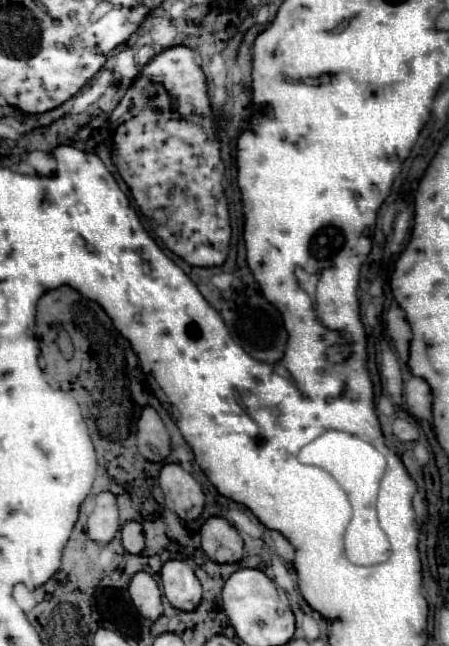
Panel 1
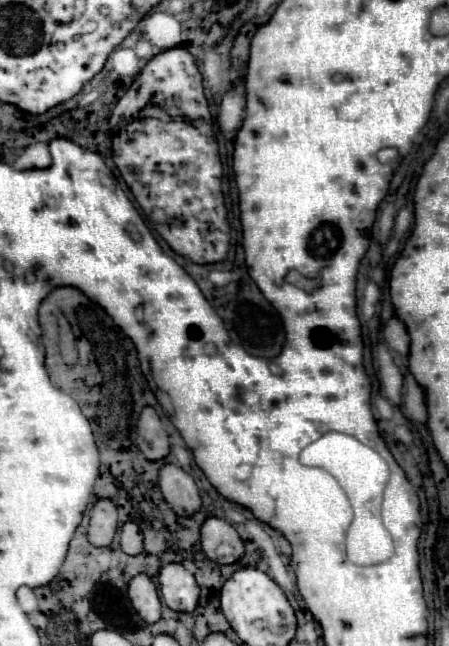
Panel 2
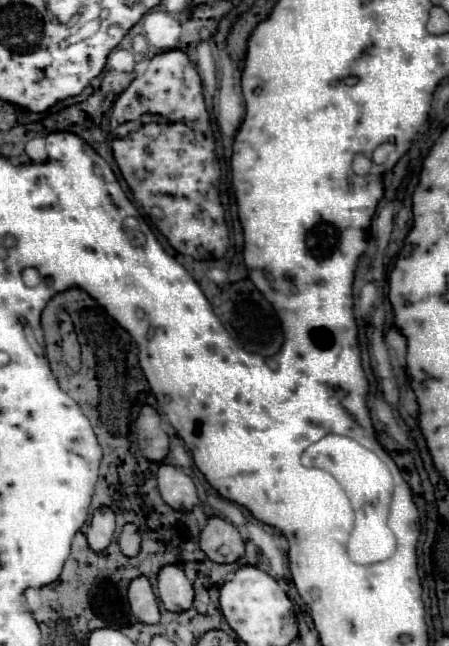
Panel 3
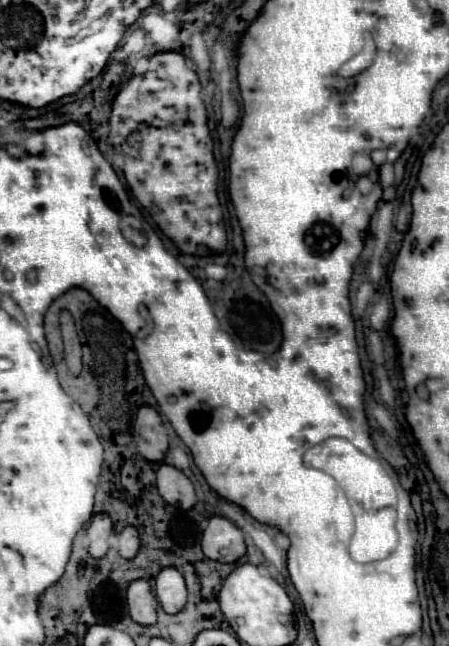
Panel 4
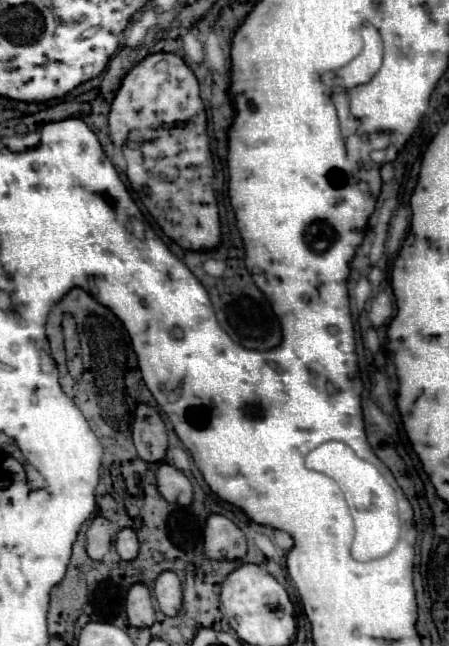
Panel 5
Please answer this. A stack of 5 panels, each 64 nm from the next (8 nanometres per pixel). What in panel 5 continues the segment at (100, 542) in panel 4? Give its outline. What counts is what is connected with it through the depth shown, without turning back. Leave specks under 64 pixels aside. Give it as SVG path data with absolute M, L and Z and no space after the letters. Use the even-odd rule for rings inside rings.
M96 516L90 524L90 528L86 530L86 538L88 538L88 556L92 560L102 560L106 556L106 552L110 550L110 524L106 518Z

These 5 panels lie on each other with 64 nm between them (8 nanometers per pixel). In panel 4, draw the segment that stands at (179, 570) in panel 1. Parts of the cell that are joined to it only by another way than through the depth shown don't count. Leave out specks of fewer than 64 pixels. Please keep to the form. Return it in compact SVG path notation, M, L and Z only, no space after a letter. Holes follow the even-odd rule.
M164 568L156 576L156 596L168 614L178 614L188 602L184 576L176 568Z

